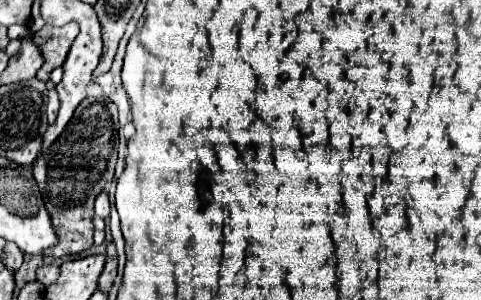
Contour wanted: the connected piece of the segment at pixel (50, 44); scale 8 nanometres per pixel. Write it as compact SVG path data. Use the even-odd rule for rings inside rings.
M70 22L70 24L60 26L60 28L44 24L40 28L40 32L36 32L34 42L42 48L42 54L44 54L44 66L36 74L42 82L48 82L50 72L64 64L64 60L68 56L68 50L70 50L78 30L80 30L78 24Z

